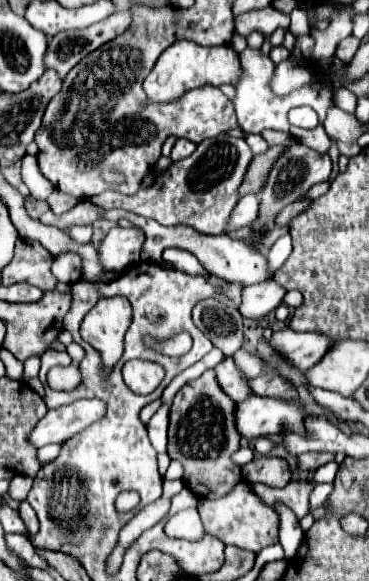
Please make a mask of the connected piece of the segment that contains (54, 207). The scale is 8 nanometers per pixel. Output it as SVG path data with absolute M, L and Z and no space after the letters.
M55 189L51 195L49 195L49 199L47 199L47 203L49 203L49 207L51 207L51 211L55 211L57 215L61 215L61 213L65 213L65 211L69 211L73 205L77 205L77 203L81 203L81 199L71 199L67 193L63 193L63 191L59 191L59 189Z

